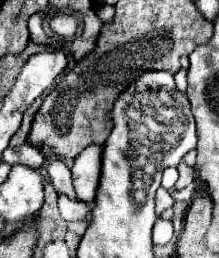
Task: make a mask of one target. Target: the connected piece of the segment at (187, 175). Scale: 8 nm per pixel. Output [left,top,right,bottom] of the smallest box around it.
[176,163,194,189]

